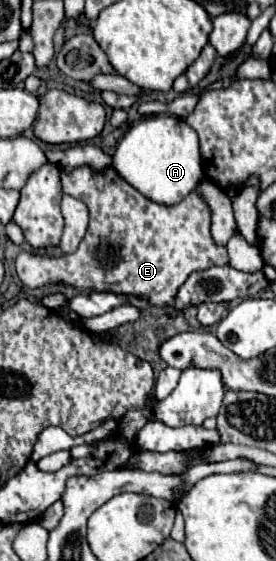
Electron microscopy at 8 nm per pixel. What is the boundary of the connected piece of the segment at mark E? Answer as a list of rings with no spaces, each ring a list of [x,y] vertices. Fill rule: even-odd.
[[[88,166],[70,172],[60,168],[60,182],[64,194],[88,206],[90,224],[78,250],[72,254],[54,258],[20,252],[16,270],[26,288],[68,284],[80,292],[96,290],[146,296],[154,306],[172,306],[178,288],[192,272],[228,264],[226,248],[216,246],[210,238],[210,212],[196,192],[174,206],[162,206],[146,200],[136,188],[128,186],[112,166],[100,172]]]

